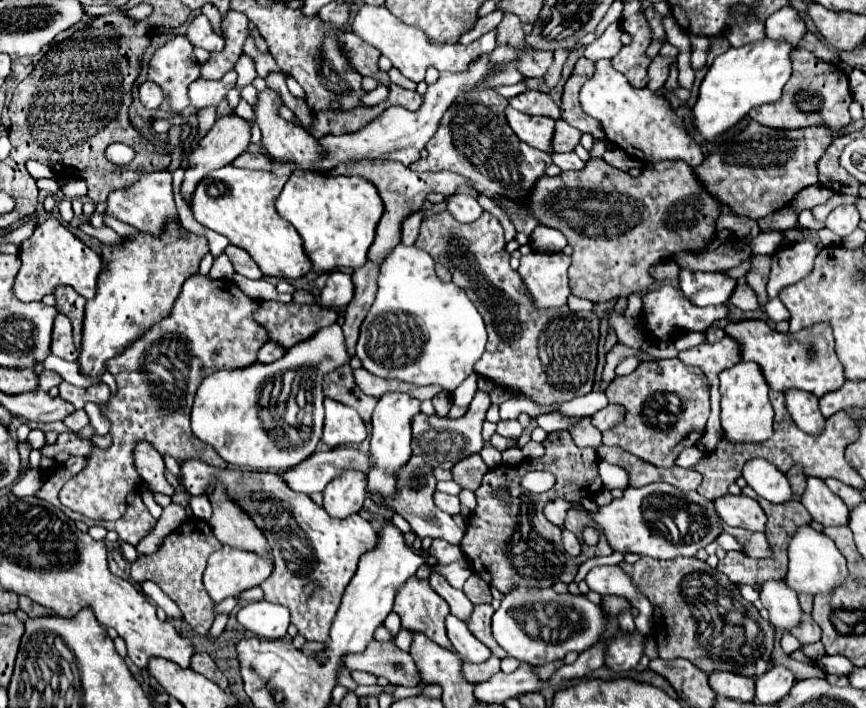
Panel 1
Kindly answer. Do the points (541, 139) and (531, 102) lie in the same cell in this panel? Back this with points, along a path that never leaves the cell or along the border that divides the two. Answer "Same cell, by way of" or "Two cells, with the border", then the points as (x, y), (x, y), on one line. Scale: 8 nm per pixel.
Two cells, with the border (508, 105), (525, 114), (548, 116), (556, 121)

